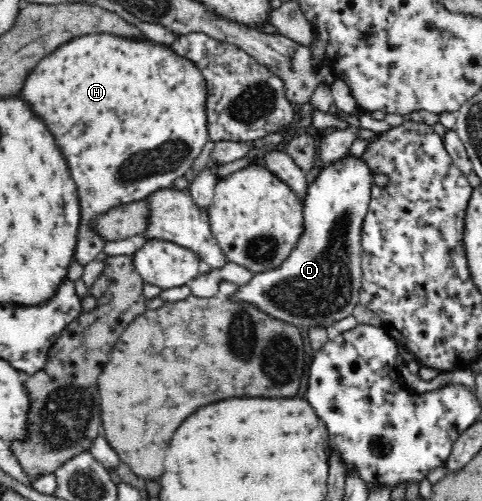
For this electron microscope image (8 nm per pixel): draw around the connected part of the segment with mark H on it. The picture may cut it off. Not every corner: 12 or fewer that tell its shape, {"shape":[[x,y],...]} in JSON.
{"shape":[[74,36],[28,76],[94,216],[188,175],[207,82],[146,37]]}

